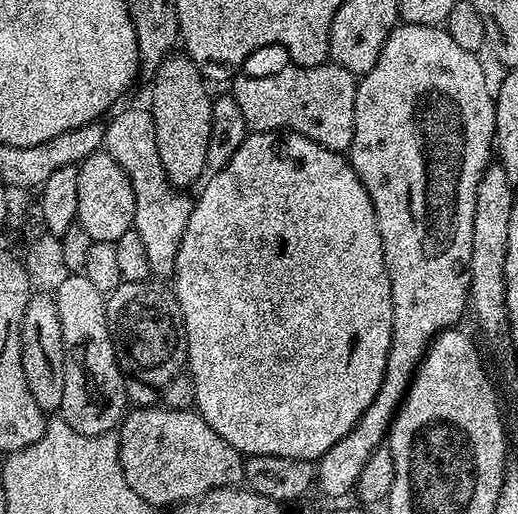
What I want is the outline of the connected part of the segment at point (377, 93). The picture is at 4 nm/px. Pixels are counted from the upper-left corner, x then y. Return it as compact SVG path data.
M399 24L388 35L384 43L384 51L380 51L380 59L376 59L376 67L372 71L361 74L356 91L356 123L352 131L352 143L348 150L348 160L360 183L368 191L368 199L372 199L372 207L376 215L376 227L380 231L380 239L384 247L384 259L386 260L386 270L390 276L390 290L392 291L392 343L390 344L390 354L388 363L384 371L384 379L380 383L380 391L376 391L376 399L368 403L368 411L360 415L360 419L324 455L319 457L316 462L316 485L320 490L323 489L330 497L342 497L347 492L353 490L354 480L358 478L360 467L372 455L372 451L383 448L390 432L390 424L394 421L394 415L398 408L402 406L402 401L406 398L406 392L410 389L410 382L414 380L422 358L426 356L426 350L430 347L430 342L438 336L444 329L455 328L459 324L458 320L462 317L462 312L467 312L470 300L470 260L472 259L472 215L476 215L476 187L482 178L482 172L492 161L492 150L495 148L494 139L494 93L492 85L486 82L486 73L482 70L482 65L478 62L478 53L464 51L464 47L456 44L456 39L448 35L445 28L437 25L408 25Z

